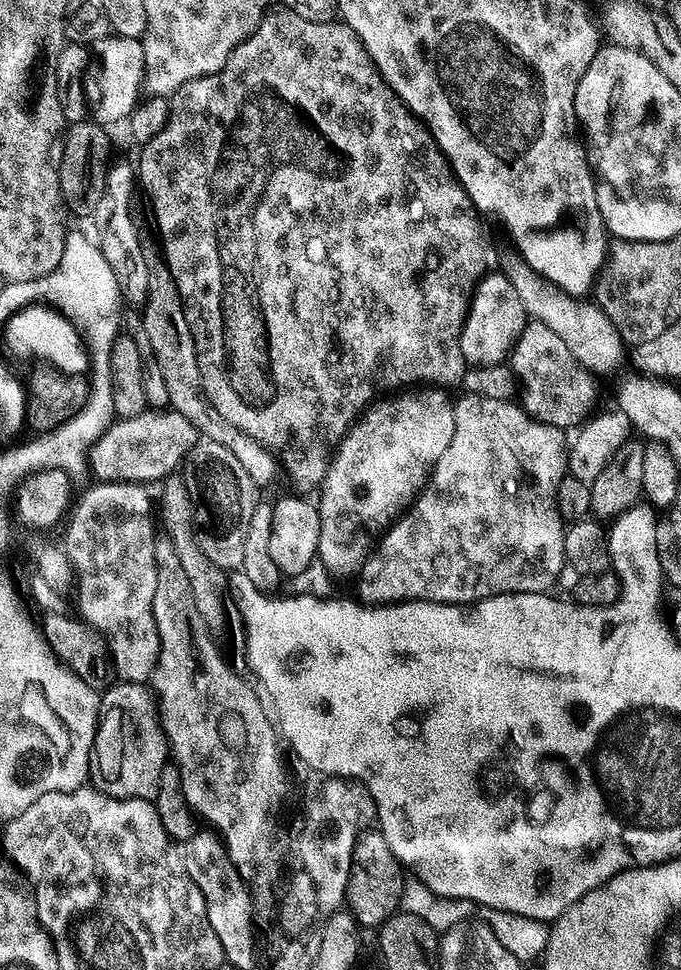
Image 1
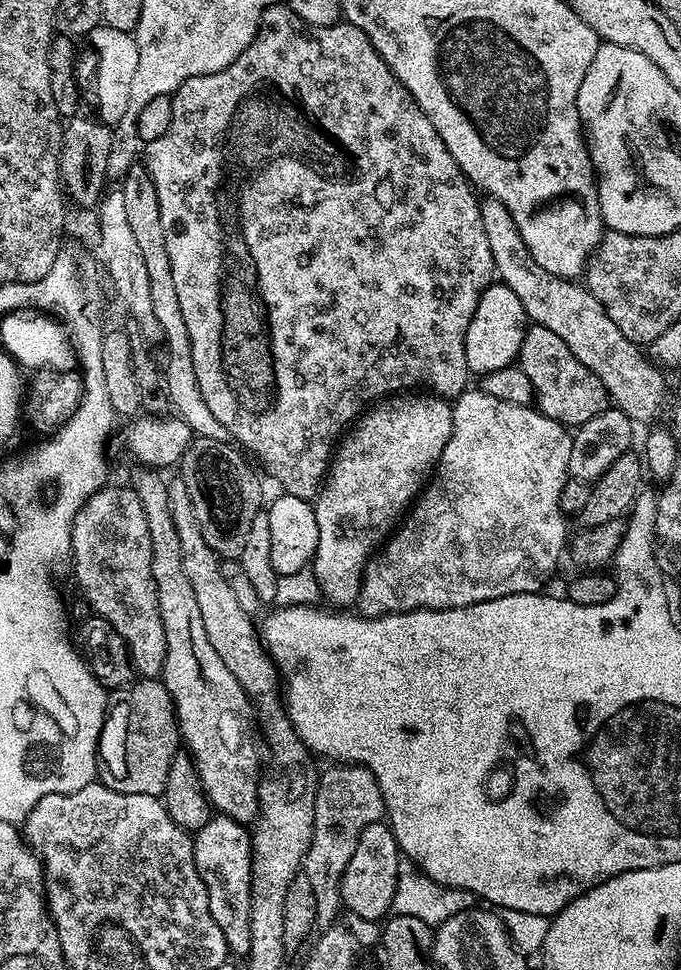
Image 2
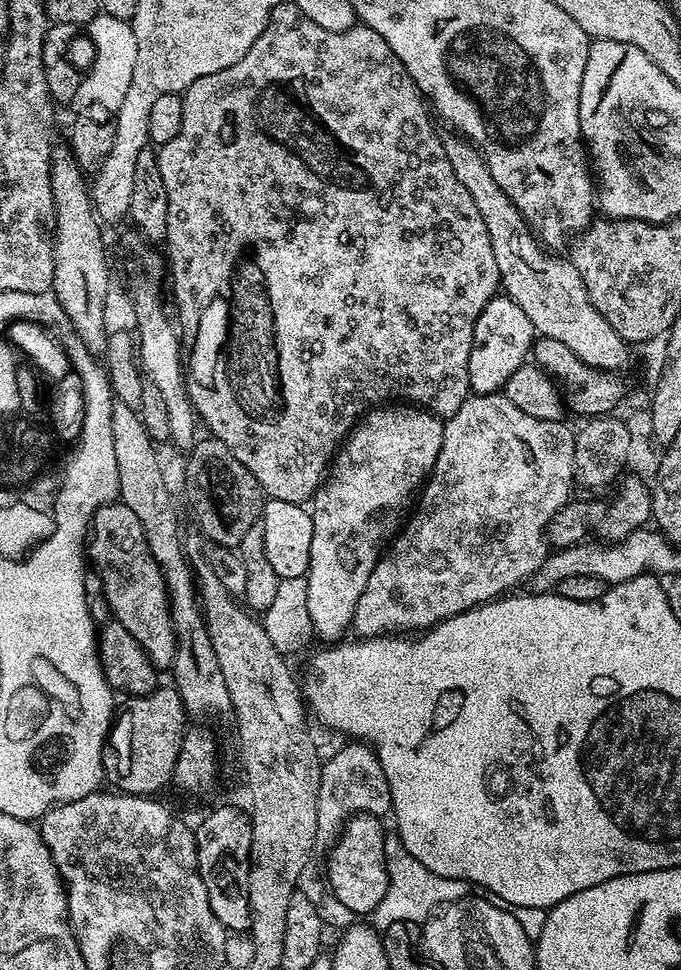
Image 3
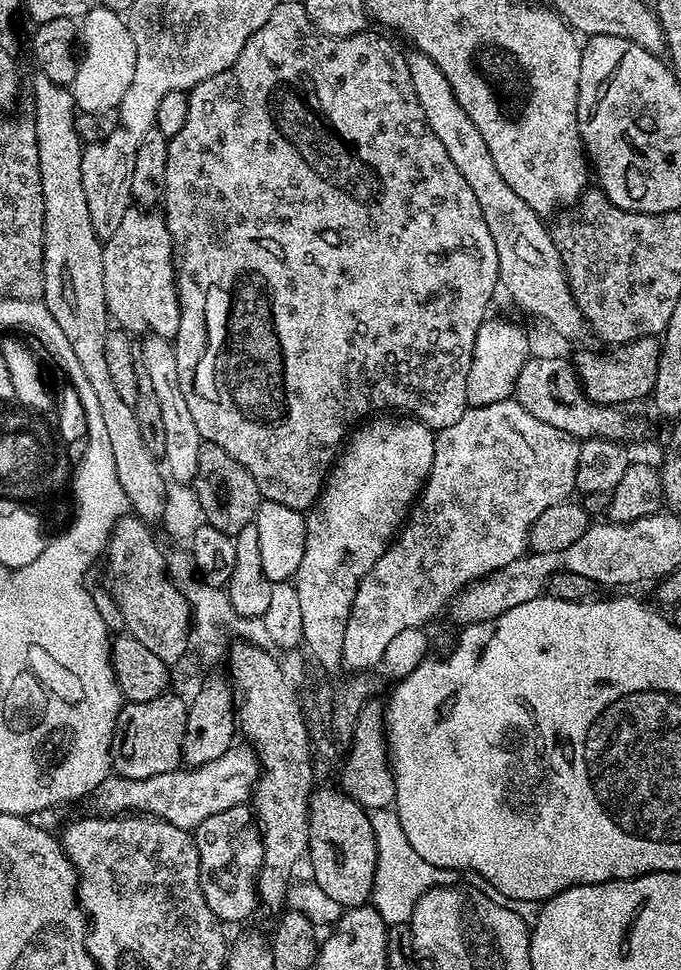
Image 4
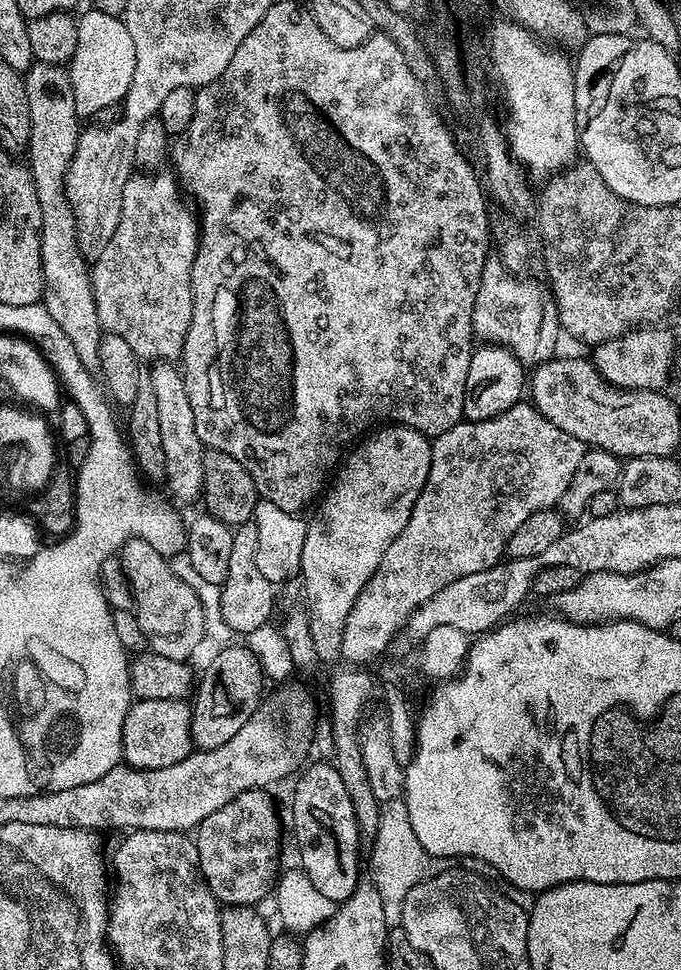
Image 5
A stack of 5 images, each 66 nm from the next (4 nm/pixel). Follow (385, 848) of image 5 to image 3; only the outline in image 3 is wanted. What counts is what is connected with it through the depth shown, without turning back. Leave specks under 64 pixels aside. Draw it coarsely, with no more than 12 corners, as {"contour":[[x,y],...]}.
{"contour":[[385,835],[388,885],[371,927],[420,926],[469,895]]}

